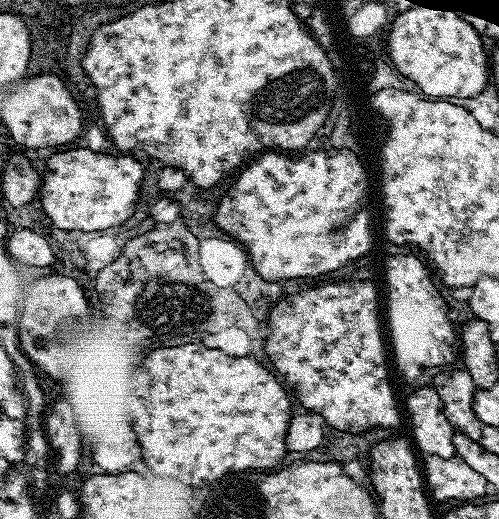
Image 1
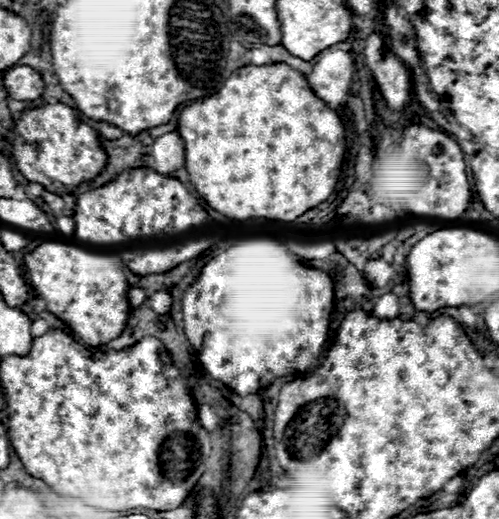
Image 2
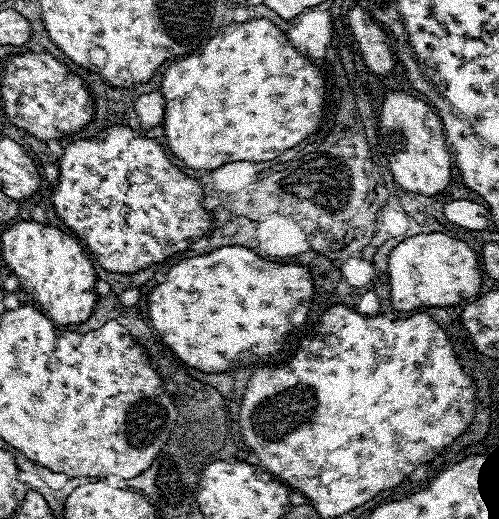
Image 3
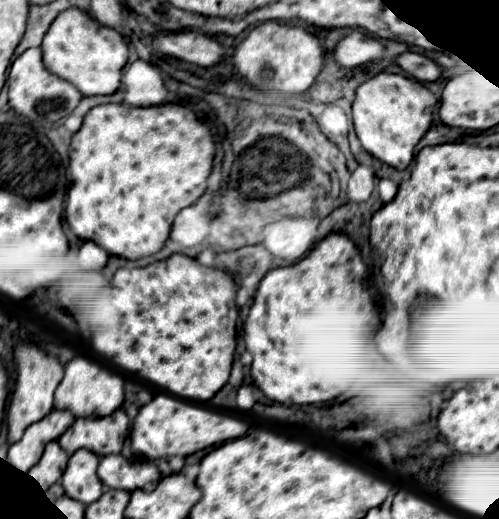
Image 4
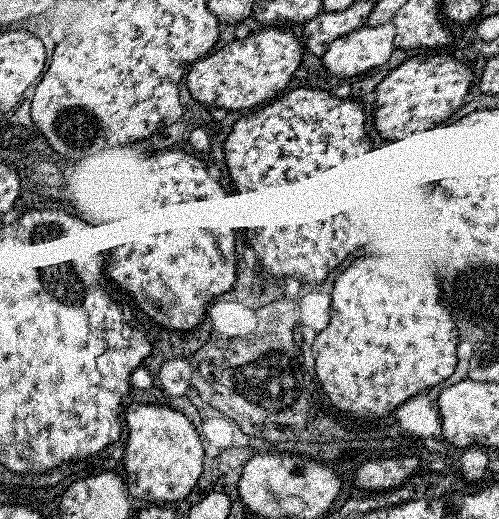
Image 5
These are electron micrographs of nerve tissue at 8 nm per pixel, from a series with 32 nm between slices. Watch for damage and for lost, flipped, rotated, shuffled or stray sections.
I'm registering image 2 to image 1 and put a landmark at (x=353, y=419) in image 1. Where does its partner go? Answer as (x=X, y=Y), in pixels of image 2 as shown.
(x=130, y=182)

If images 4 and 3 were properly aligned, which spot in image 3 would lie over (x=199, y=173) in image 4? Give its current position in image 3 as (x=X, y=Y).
(x=286, y=142)

